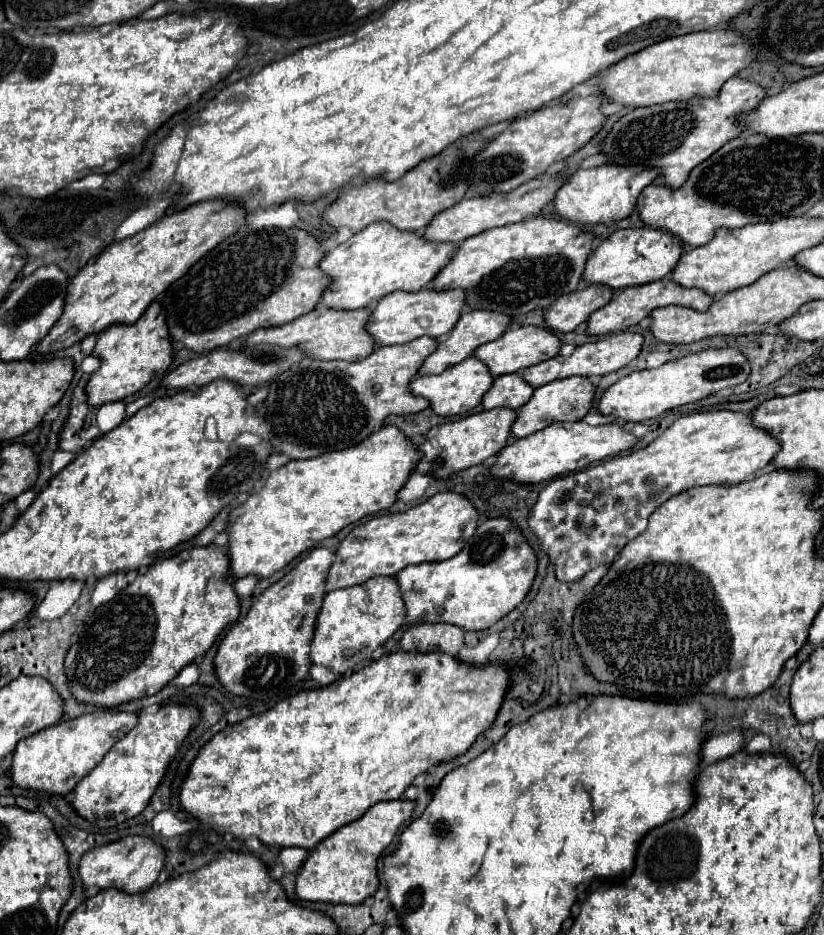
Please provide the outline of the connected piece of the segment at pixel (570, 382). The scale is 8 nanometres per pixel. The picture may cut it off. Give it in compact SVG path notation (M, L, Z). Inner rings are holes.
M582 376L554 380L554 382L546 384L546 386L536 388L532 398L520 410L516 410L516 422L512 424L512 436L514 438L524 438L524 436L530 436L530 434L534 434L538 430L544 430L546 426L550 426L554 422L576 422L576 420L584 418L586 412L590 410L594 390L596 388L588 382L588 378L582 378ZM564 404L572 406L572 410L564 412L562 410Z

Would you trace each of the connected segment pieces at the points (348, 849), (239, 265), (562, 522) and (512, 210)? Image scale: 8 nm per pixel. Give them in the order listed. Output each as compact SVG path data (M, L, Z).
M390 800L378 802L366 814L324 838L304 860L296 876L296 896L310 902L332 902L332 904L360 904L364 898L376 892L376 860L380 852L394 840L402 822L410 818L414 802Z
M240 228L236 234L228 236L222 244L200 258L180 280L176 280L162 298L162 308L166 314L172 344L182 344L192 352L212 352L216 348L228 346L252 334L258 328L284 326L304 314L308 314L326 290L326 276L318 270L322 258L320 242L304 230L298 228L264 228L250 230Z
M728 410L686 414L678 418L672 426L668 426L646 448L614 456L596 466L588 466L580 472L548 482L548 486L538 494L538 500L530 510L528 526L538 538L546 556L550 558L556 578L560 582L576 582L600 564L610 564L632 538L640 536L646 530L648 516L670 496L696 486L742 482L748 474L762 470L776 456L778 450L780 444L776 442L776 438L754 428L748 414Z
M544 174L540 178L534 178L526 184L522 184L518 190L512 190L510 194L490 194L486 198L462 198L462 202L446 208L436 218L432 218L432 222L424 228L422 238L434 240L434 242L458 244L470 236L476 236L478 232L514 224L514 222L524 220L526 216L536 216L542 210L542 206L552 202L554 190L558 190L560 184L562 184L562 180L556 174Z

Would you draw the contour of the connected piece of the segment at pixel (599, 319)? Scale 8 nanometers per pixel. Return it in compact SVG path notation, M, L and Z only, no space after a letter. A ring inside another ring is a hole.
M668 276L658 280L658 282L650 282L650 284L642 284L642 286L634 286L634 288L624 288L624 290L616 290L612 300L602 306L600 310L592 312L588 318L588 328L586 332L590 336L604 336L604 334L612 334L612 332L622 332L630 326L636 326L642 318L646 318L654 308L662 308L662 306L686 306L686 308L694 308L698 312L706 312L708 306L712 304L712 298L708 294L704 294L698 288L682 288L678 284L674 284Z

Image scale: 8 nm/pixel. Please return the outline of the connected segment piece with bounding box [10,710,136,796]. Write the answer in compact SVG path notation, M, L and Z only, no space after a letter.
M98 710L94 714L84 714L74 720L58 722L46 730L36 732L18 742L14 750L14 760L10 768L10 778L18 788L34 790L34 792L48 792L66 796L72 792L76 782L84 778L118 742L124 734L132 730L136 724L136 714L132 712L108 712Z

